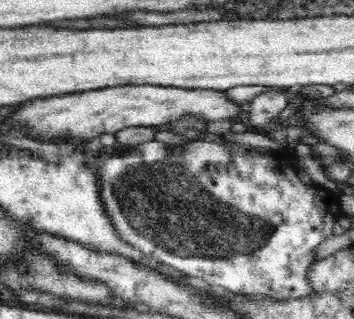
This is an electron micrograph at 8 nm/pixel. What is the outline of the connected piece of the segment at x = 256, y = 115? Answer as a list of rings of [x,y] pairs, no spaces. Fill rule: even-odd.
[[[269,92],[257,96],[254,100],[246,103],[246,113],[248,113],[248,121],[253,129],[260,129],[268,124],[272,119],[278,118],[278,115],[284,111],[284,107],[288,105],[289,99],[280,92]]]

